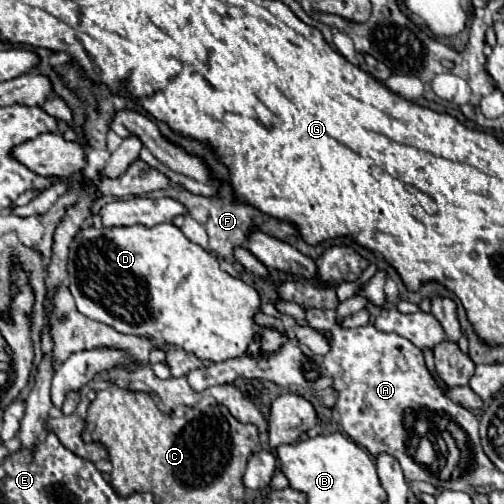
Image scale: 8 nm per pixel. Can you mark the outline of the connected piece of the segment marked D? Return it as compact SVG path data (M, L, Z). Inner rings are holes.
M159 224L155 228L87 226L79 230L69 246L69 290L77 302L77 310L87 318L103 322L123 334L163 340L201 360L223 362L227 358L241 358L247 354L247 346L257 334L263 342L263 356L273 354L287 340L281 332L255 324L253 314L261 304L255 288L223 272L219 260L211 256L209 250L193 244L175 224Z

